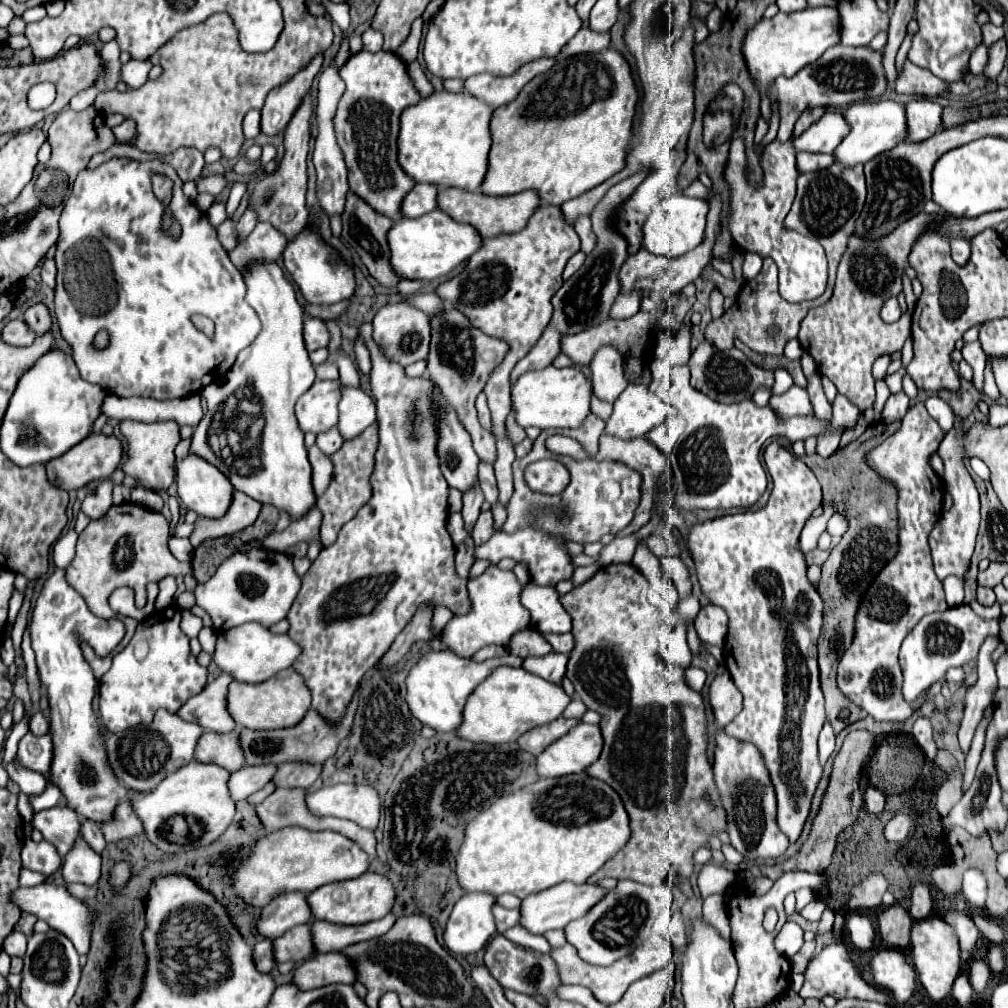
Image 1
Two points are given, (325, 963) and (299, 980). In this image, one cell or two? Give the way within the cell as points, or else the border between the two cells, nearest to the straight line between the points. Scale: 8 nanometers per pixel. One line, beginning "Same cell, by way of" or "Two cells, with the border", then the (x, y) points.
Same cell, by way of (309, 966)

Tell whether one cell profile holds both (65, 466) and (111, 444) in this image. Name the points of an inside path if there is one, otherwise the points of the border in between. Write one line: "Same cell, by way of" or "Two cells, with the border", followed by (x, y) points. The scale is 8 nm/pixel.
Same cell, by way of (76, 470), (89, 457)

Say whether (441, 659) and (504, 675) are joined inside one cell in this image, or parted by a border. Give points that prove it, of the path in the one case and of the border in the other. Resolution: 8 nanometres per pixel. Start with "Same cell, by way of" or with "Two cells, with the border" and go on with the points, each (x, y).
Two cells, with the border (454, 732), (461, 725), (463, 710), (469, 694), (475, 688), (478, 688), (478, 685), (495, 668), (498, 668), (500, 665), (522, 667)

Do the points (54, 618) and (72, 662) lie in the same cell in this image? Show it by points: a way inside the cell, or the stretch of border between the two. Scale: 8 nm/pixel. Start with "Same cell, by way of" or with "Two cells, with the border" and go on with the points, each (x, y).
Same cell, by way of (62, 658), (72, 663)

